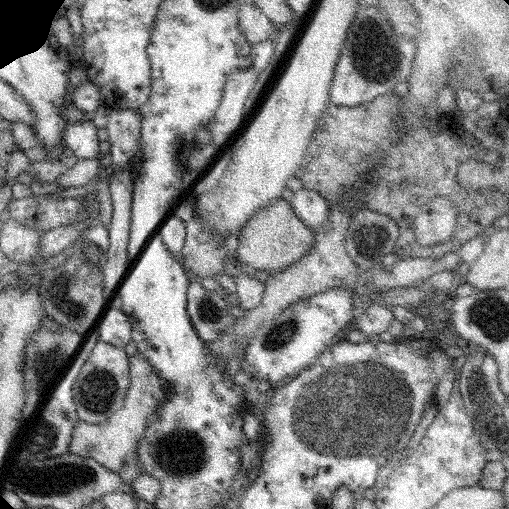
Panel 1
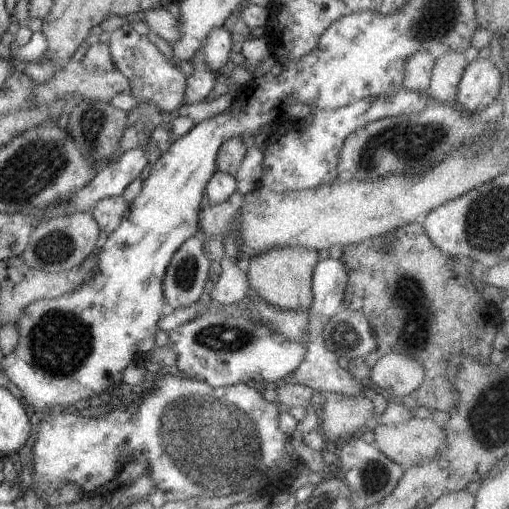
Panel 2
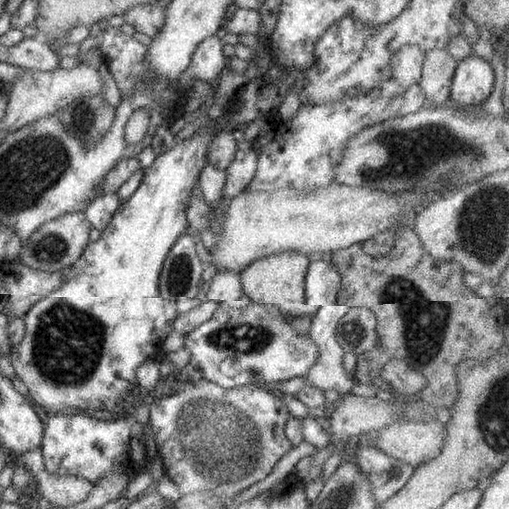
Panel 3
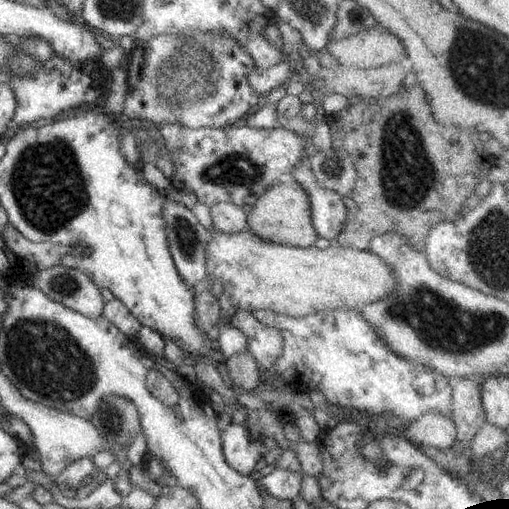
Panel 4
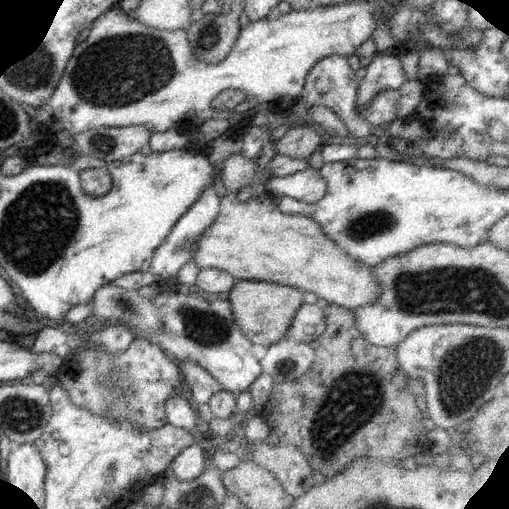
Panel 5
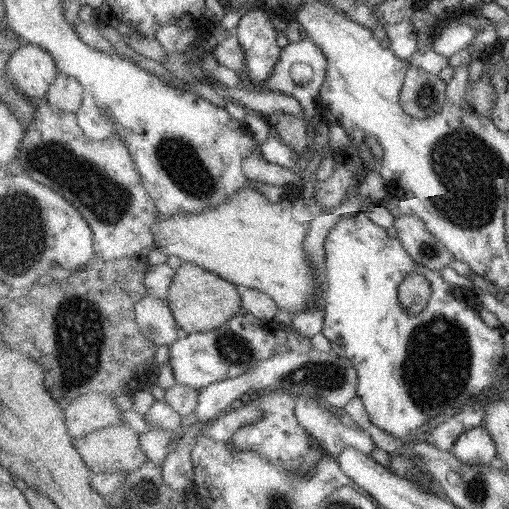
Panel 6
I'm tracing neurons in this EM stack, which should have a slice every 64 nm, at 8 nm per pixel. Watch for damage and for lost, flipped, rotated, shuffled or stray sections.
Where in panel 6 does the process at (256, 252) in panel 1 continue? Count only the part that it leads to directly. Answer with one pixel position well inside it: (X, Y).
(199, 300)

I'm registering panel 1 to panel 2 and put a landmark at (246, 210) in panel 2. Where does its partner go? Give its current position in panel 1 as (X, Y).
(205, 224)

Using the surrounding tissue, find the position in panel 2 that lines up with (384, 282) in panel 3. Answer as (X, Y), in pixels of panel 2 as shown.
(393, 282)

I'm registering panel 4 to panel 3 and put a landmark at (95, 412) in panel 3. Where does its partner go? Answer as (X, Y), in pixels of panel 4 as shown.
(67, 119)

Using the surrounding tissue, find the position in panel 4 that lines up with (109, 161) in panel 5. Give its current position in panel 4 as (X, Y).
(82, 271)

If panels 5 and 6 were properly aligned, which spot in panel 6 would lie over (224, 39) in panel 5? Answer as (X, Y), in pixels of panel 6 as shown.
(411, 92)

